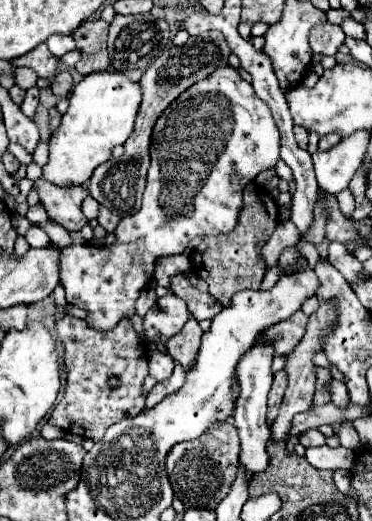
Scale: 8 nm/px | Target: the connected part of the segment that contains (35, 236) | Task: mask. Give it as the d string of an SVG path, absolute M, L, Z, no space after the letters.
M29 227L29 231L25 233L25 239L27 239L27 243L31 247L45 247L49 243L47 233L43 229L39 229L39 227Z

